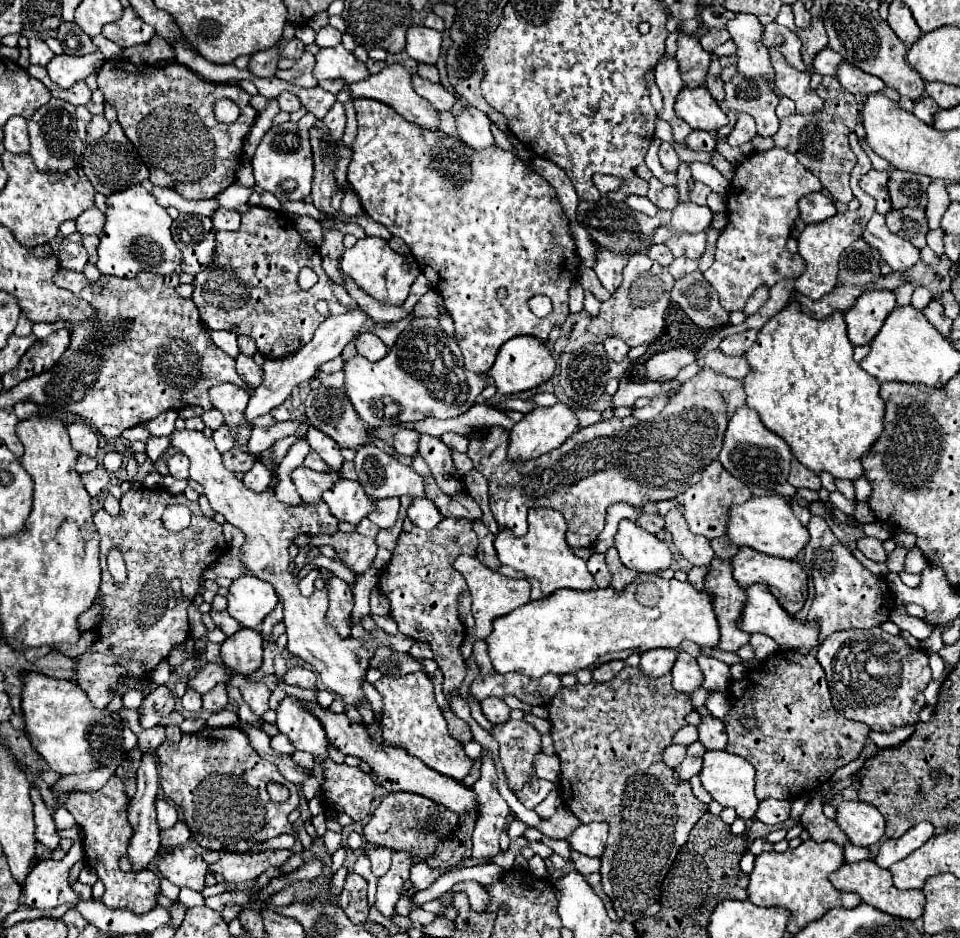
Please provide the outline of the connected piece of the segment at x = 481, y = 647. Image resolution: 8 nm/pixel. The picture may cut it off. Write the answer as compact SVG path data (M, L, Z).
M479 640L473 644L473 655L479 664L481 676L495 673L487 649L488 647L484 640Z

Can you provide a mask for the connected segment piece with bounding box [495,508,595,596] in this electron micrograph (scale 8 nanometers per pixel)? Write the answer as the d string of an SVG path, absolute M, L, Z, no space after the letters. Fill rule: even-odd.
M531 508L527 520L529 520L529 532L525 536L517 538L509 528L501 530L495 536L495 550L497 550L501 564L507 564L519 572L525 572L531 578L537 578L541 582L543 596L549 596L559 588L583 590L583 592L593 590L595 580L591 578L585 562L571 552L565 540L567 524L563 516L549 508Z

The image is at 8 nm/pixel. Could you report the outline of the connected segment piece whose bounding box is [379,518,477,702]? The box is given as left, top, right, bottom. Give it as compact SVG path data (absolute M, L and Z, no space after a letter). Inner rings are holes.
M443 518L433 530L419 530L405 534L401 532L397 548L387 568L381 572L379 588L389 600L391 618L397 622L401 634L425 642L433 650L433 660L443 672L443 694L447 702L459 694L459 686L465 678L465 660L459 652L465 640L465 626L457 616L457 596L467 588L463 576L451 566L459 554L475 556L477 534L471 522L465 518Z

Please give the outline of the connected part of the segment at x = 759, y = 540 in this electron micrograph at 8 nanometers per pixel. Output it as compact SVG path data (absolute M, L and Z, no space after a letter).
M755 496L749 502L735 506L735 510L731 510L729 514L727 536L737 546L749 546L761 554L785 560L795 560L795 556L809 542L807 528L795 518L789 500L785 500L783 496Z

